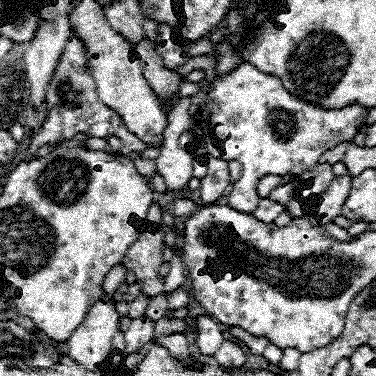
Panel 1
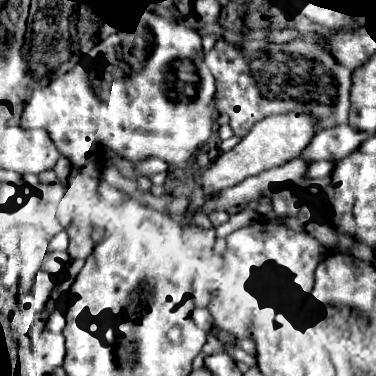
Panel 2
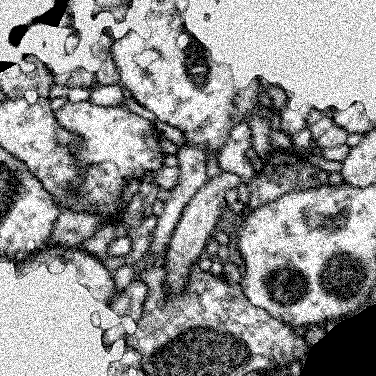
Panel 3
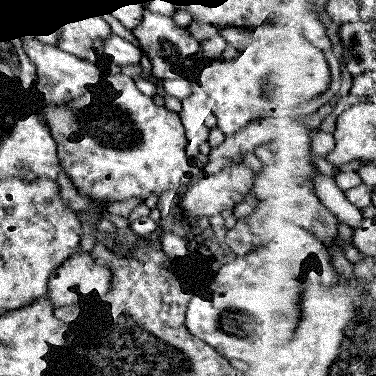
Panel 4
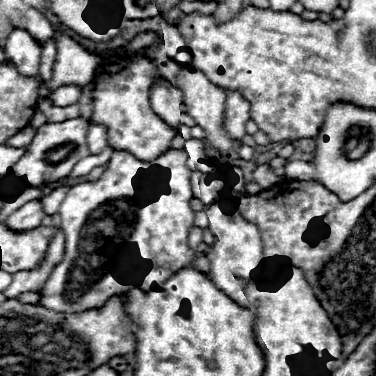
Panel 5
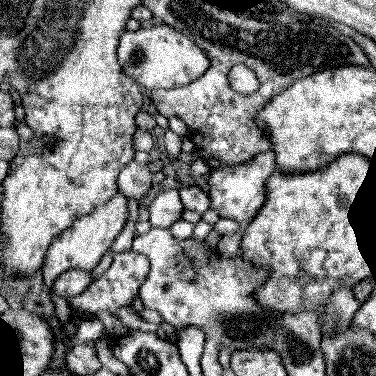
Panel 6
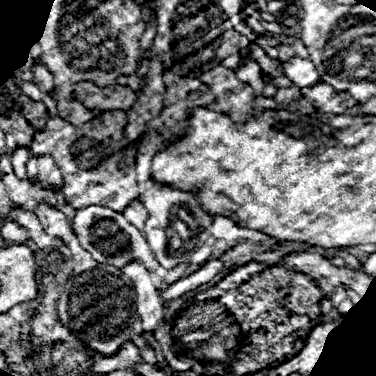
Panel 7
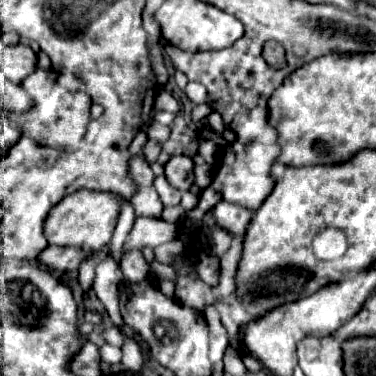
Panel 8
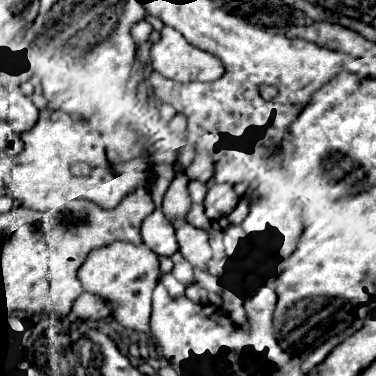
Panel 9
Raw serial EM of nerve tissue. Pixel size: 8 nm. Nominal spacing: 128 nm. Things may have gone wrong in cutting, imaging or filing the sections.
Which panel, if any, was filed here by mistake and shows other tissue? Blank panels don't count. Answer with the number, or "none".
7

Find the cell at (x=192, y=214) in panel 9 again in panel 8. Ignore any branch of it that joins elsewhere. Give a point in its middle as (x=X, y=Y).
(x=169, y=196)

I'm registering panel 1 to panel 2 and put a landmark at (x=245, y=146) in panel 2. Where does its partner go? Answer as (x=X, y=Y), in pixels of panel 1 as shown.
(x=129, y=128)

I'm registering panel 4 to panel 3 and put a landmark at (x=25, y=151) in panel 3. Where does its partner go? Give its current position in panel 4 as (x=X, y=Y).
(x=55, y=100)

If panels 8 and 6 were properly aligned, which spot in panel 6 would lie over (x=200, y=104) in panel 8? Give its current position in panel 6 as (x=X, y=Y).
(x=176, y=132)

